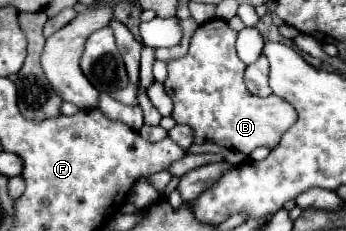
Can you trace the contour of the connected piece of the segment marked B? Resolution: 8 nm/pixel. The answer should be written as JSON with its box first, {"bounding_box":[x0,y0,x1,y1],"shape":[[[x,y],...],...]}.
{"bounding_box":[164,19,296,155],"shape":[[[212,19],[196,29],[184,57],[168,61],[164,89],[174,103],[172,117],[194,129],[194,143],[212,141],[226,149],[250,155],[256,147],[274,149],[296,121],[294,107],[282,97],[256,97],[244,85],[246,65],[236,55],[236,31],[224,19]]]}

